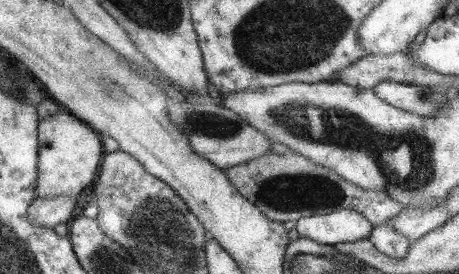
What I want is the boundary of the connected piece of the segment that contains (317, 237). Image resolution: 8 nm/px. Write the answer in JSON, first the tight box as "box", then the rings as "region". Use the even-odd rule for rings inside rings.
{"box":[297,209,373,245],"region":[[[340,209],[325,215],[311,215],[297,220],[300,236],[308,237],[321,245],[357,242],[371,235],[373,224],[365,216],[350,209]]]}

